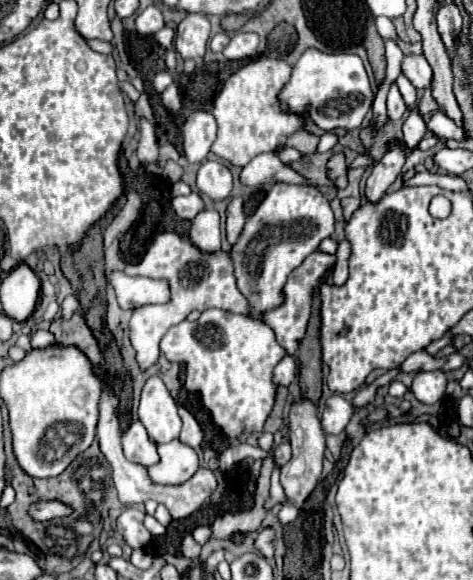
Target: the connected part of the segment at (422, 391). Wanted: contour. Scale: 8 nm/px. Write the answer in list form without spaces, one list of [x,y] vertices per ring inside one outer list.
[[[442,370],[418,372],[410,390],[416,396],[416,400],[420,400],[424,404],[434,404],[442,398],[442,394],[446,390],[446,374]]]

